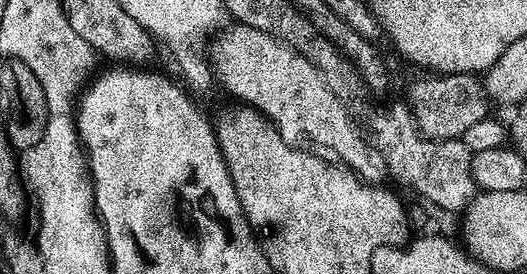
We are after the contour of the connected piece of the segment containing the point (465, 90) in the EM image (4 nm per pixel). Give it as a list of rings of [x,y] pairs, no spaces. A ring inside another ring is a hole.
[[[455,72],[453,74],[442,74],[439,75],[437,78],[430,78],[434,80],[418,80],[415,82],[414,85],[410,88],[410,98],[408,97],[408,112],[415,124],[418,125],[419,132],[427,136],[430,140],[456,140],[462,137],[468,130],[470,126],[476,126],[476,122],[480,122],[481,120],[487,119],[488,113],[486,112],[490,108],[490,104],[492,105],[491,97],[488,95],[486,88],[484,87],[483,81],[479,79],[477,75],[474,74],[467,74],[464,72]]]

